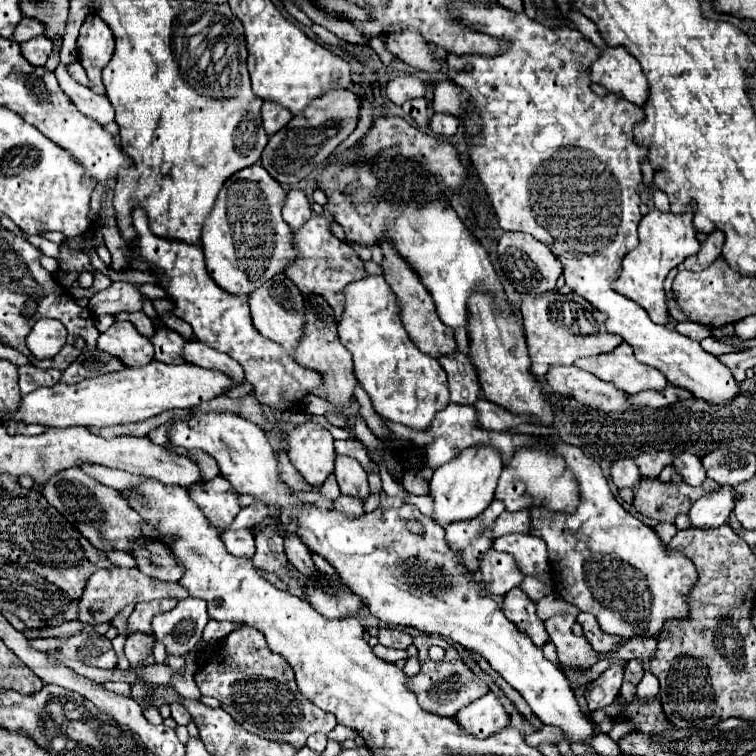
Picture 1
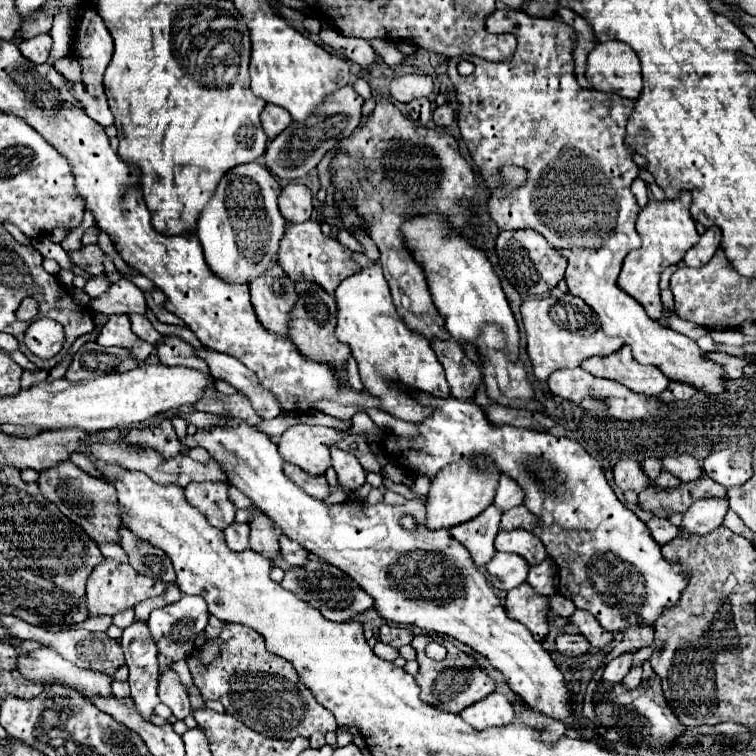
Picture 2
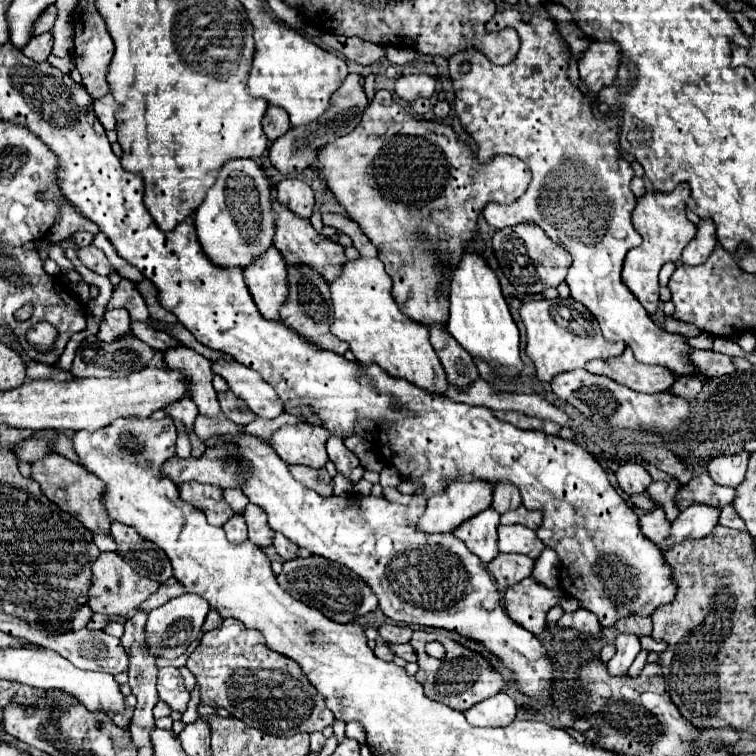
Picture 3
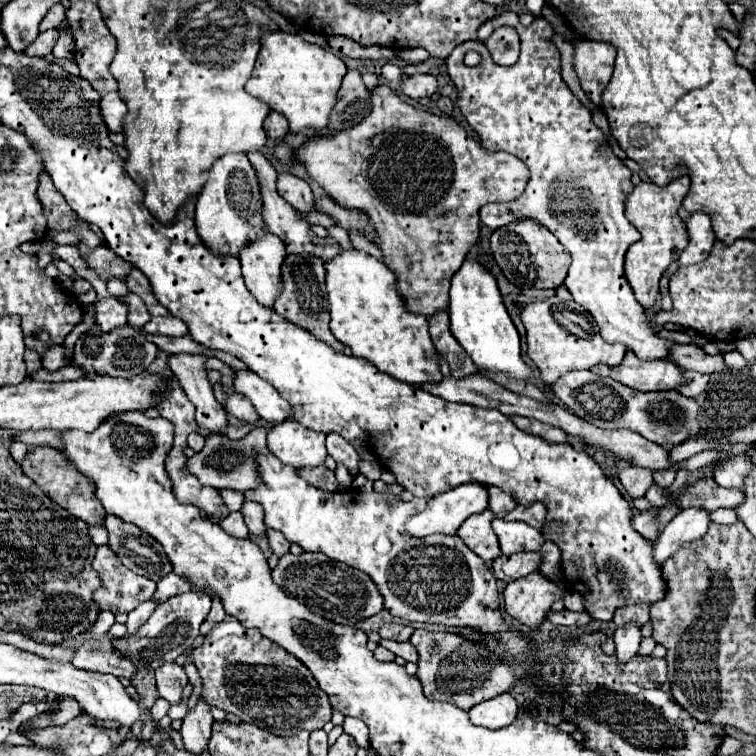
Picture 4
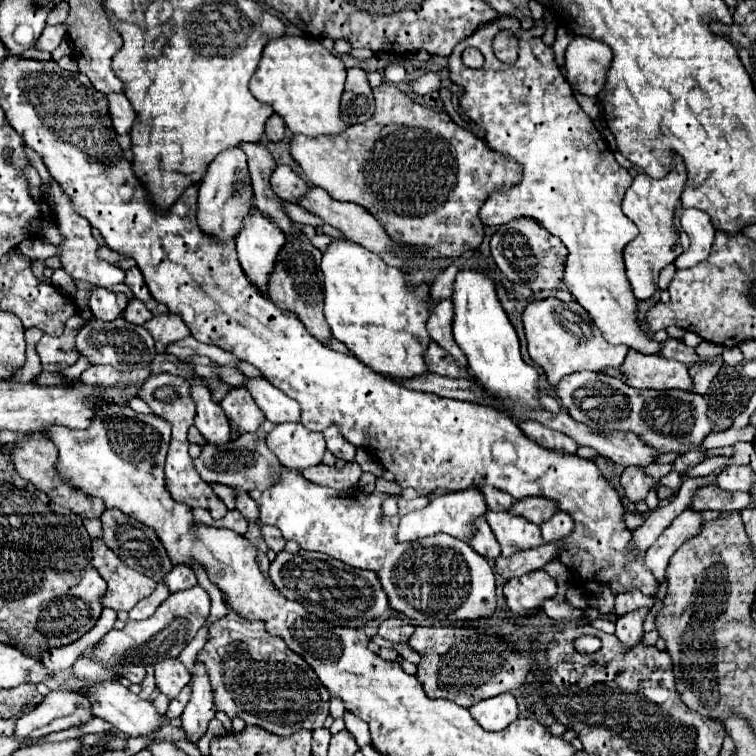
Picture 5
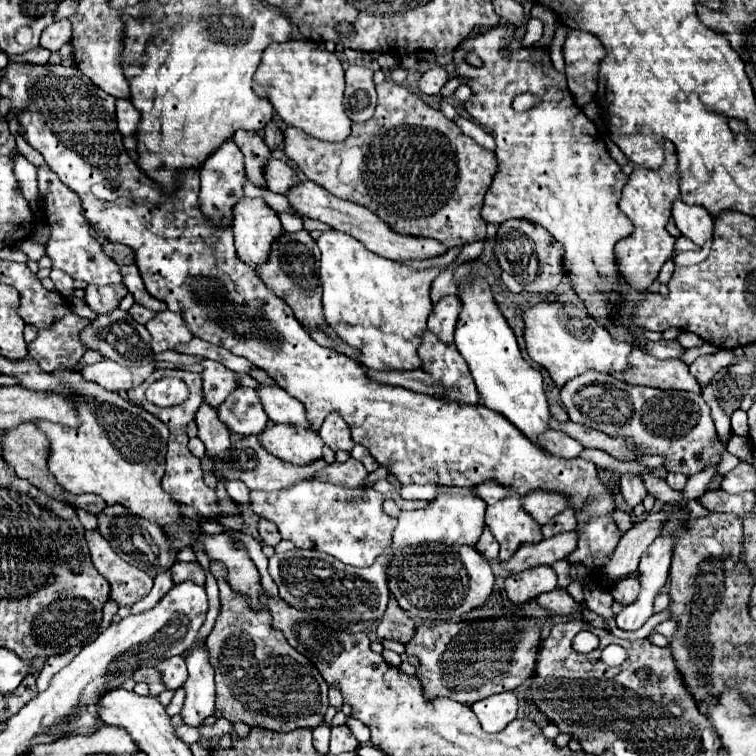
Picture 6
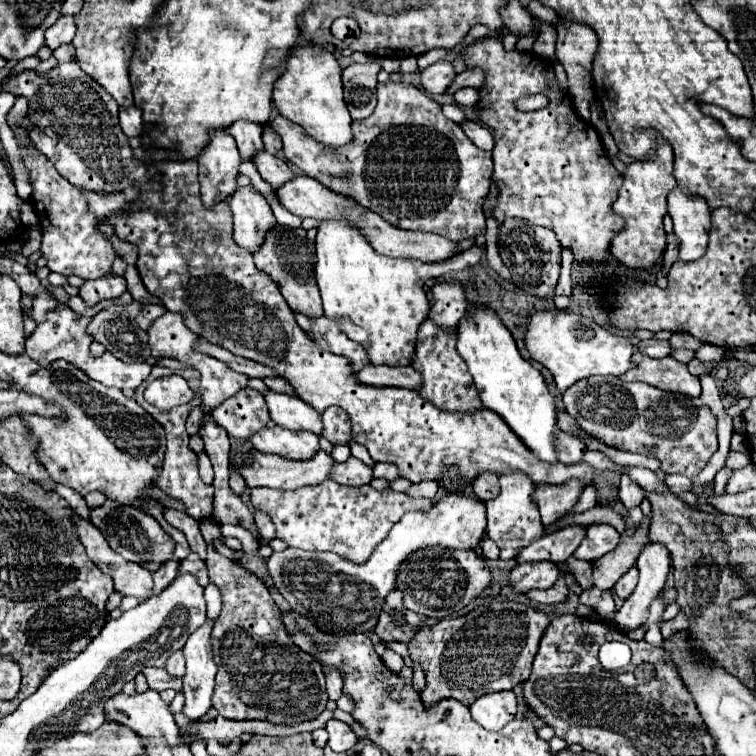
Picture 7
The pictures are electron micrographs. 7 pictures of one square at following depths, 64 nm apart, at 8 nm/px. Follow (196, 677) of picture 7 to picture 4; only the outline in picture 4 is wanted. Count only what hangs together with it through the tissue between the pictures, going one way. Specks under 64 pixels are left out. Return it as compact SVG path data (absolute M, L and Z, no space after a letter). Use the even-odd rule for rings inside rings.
M200 696L196 706L190 708L188 714L184 716L182 730L180 730L184 746L192 754L200 754L206 748L206 744L210 740L212 724L214 724L214 718L210 714L210 704L204 700L204 696Z

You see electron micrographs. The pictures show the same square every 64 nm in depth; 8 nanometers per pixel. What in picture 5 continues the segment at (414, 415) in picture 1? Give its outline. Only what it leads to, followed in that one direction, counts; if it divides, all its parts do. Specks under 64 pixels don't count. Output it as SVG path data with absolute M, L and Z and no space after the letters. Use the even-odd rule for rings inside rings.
M332 238L322 254L324 316L332 328L332 336L344 342L360 362L364 362L378 374L390 374L392 378L412 378L418 374L426 374L428 368L424 364L424 350L428 348L430 340L426 330L426 320L430 316L428 284L422 282L418 286L408 286L406 274L400 268L388 266L378 254L362 248L348 238Z

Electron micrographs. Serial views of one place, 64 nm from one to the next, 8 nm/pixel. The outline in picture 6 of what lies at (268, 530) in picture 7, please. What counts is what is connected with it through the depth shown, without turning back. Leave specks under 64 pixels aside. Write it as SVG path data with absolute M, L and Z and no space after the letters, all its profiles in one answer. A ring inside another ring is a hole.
M260 518L258 520L258 532L262 536L262 542L268 544L268 546L276 546L280 542L280 532L276 528L276 524L272 524L270 520L264 520Z

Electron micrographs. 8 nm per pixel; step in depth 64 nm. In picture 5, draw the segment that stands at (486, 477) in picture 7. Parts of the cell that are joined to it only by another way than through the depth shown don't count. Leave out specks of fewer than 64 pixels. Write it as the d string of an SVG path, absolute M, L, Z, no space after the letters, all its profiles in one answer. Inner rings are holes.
M484 486L484 488L480 488L480 490L482 490L482 494L484 494L486 502L488 502L488 508L506 510L506 508L510 508L510 504L514 502L514 498L512 498L510 494L506 494L506 492L498 490L498 488L492 488L492 486Z

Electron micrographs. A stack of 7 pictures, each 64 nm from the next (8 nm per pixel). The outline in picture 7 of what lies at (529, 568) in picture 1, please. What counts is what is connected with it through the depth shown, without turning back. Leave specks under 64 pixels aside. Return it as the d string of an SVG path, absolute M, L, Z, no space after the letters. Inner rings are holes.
M512 470L508 474L500 474L498 480L500 480L498 496L494 500L486 502L486 508L488 508L488 528L486 528L486 532L498 544L500 560L508 562L508 560L514 560L526 544L538 540L544 534L544 524L542 524L538 508L534 504L536 484L524 472Z

